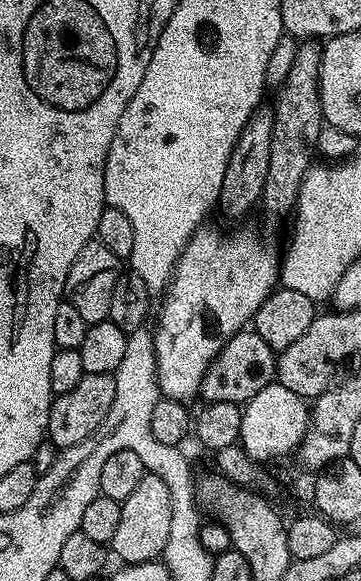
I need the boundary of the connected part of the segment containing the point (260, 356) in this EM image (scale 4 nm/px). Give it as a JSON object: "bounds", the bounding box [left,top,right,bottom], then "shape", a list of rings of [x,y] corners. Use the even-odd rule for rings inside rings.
{"bounds":[199,331,277,403],"shape":[[[242,331],[234,335],[215,355],[215,359],[207,367],[201,377],[199,397],[202,402],[208,403],[247,403],[263,387],[274,384],[277,375],[277,357],[275,350],[258,333]]]}

